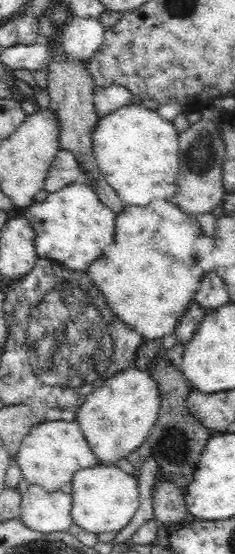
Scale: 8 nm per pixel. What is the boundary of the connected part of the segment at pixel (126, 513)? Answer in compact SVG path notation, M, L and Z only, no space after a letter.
M93 465L73 474L71 483L71 519L74 525L94 535L120 532L129 524L140 506L137 477L115 465Z

